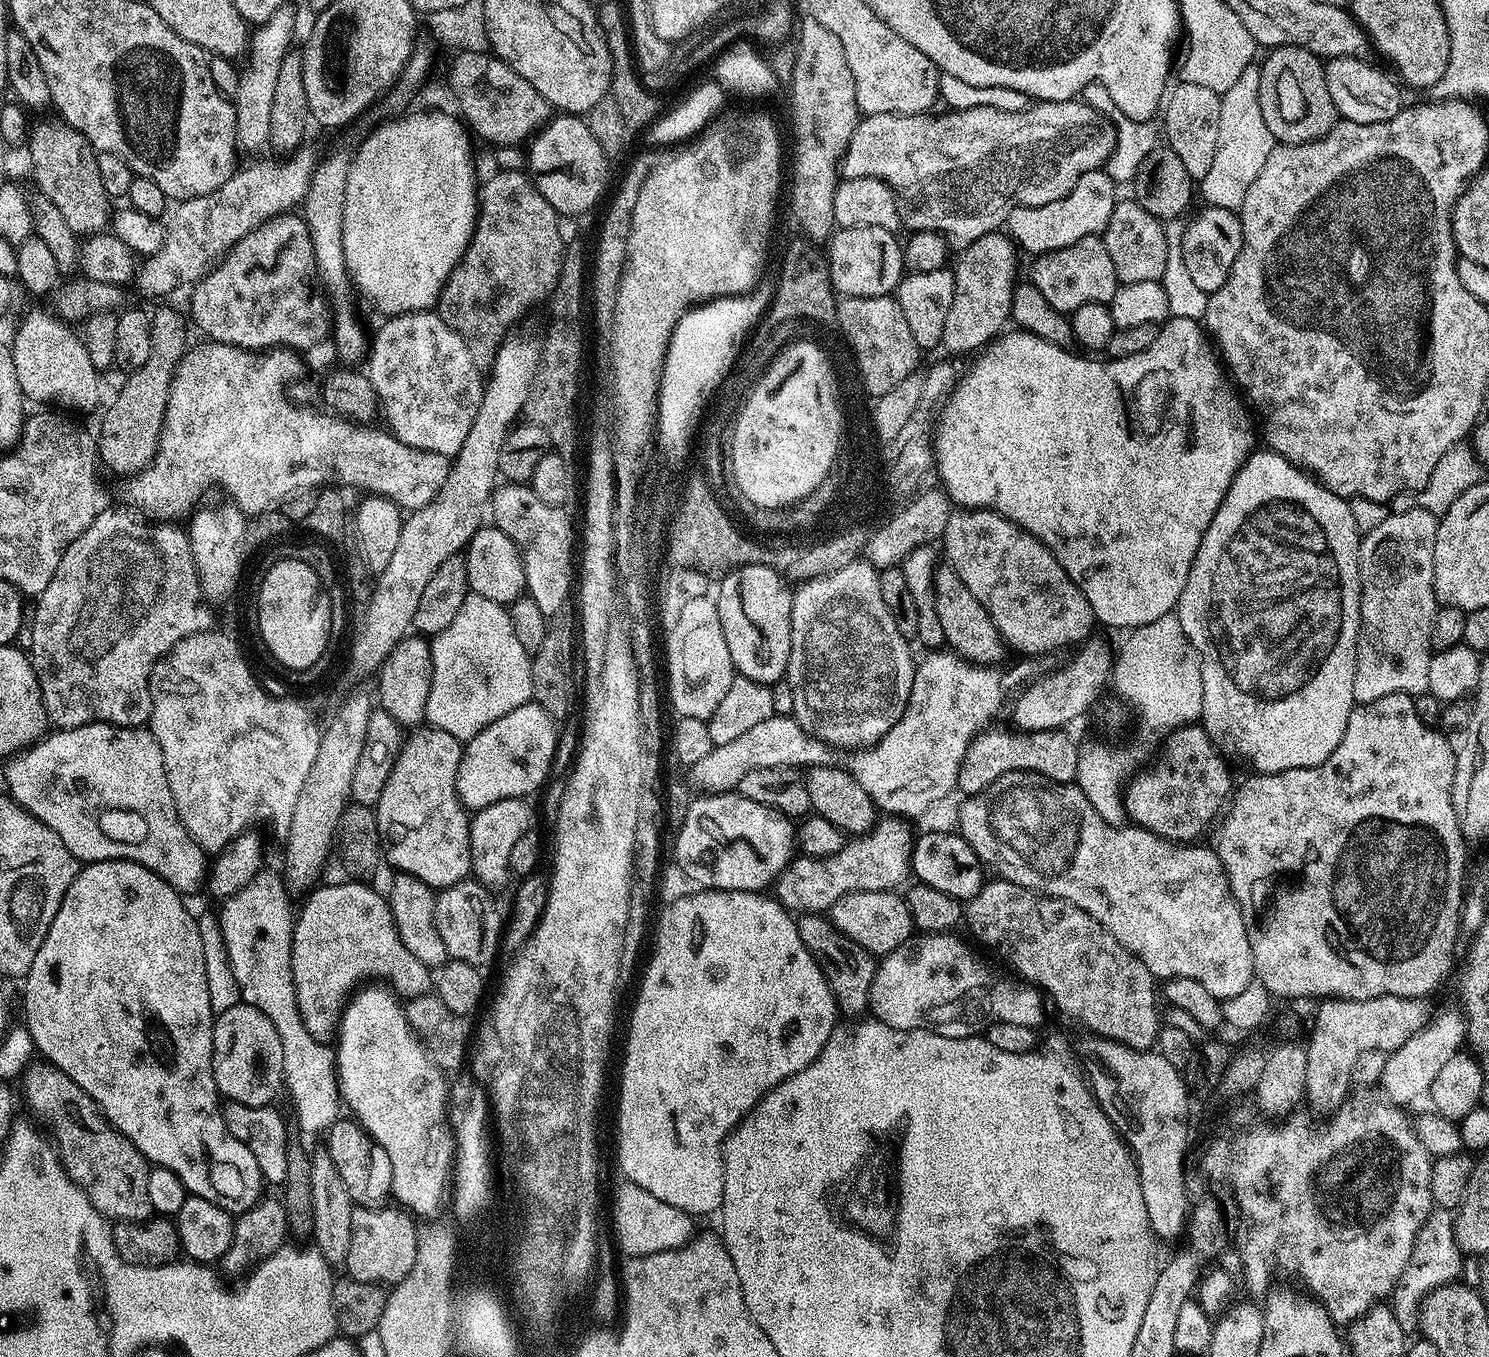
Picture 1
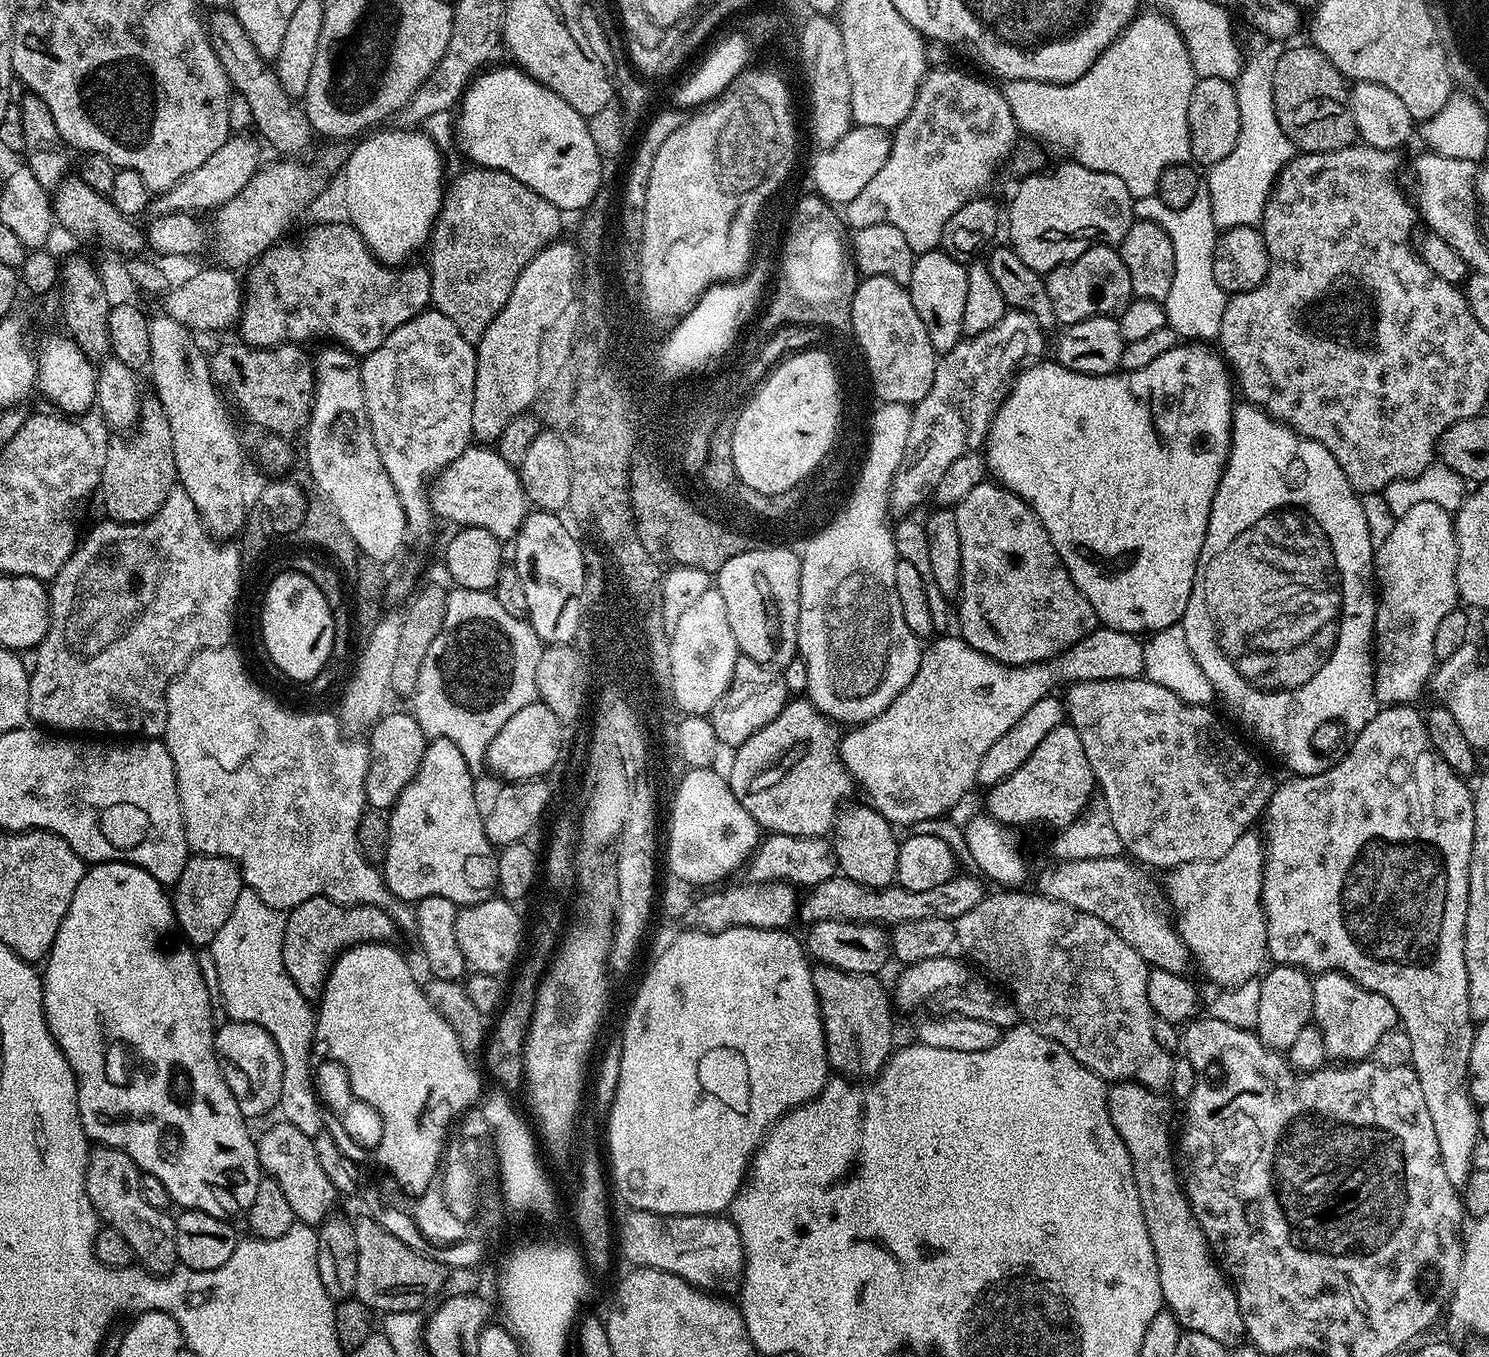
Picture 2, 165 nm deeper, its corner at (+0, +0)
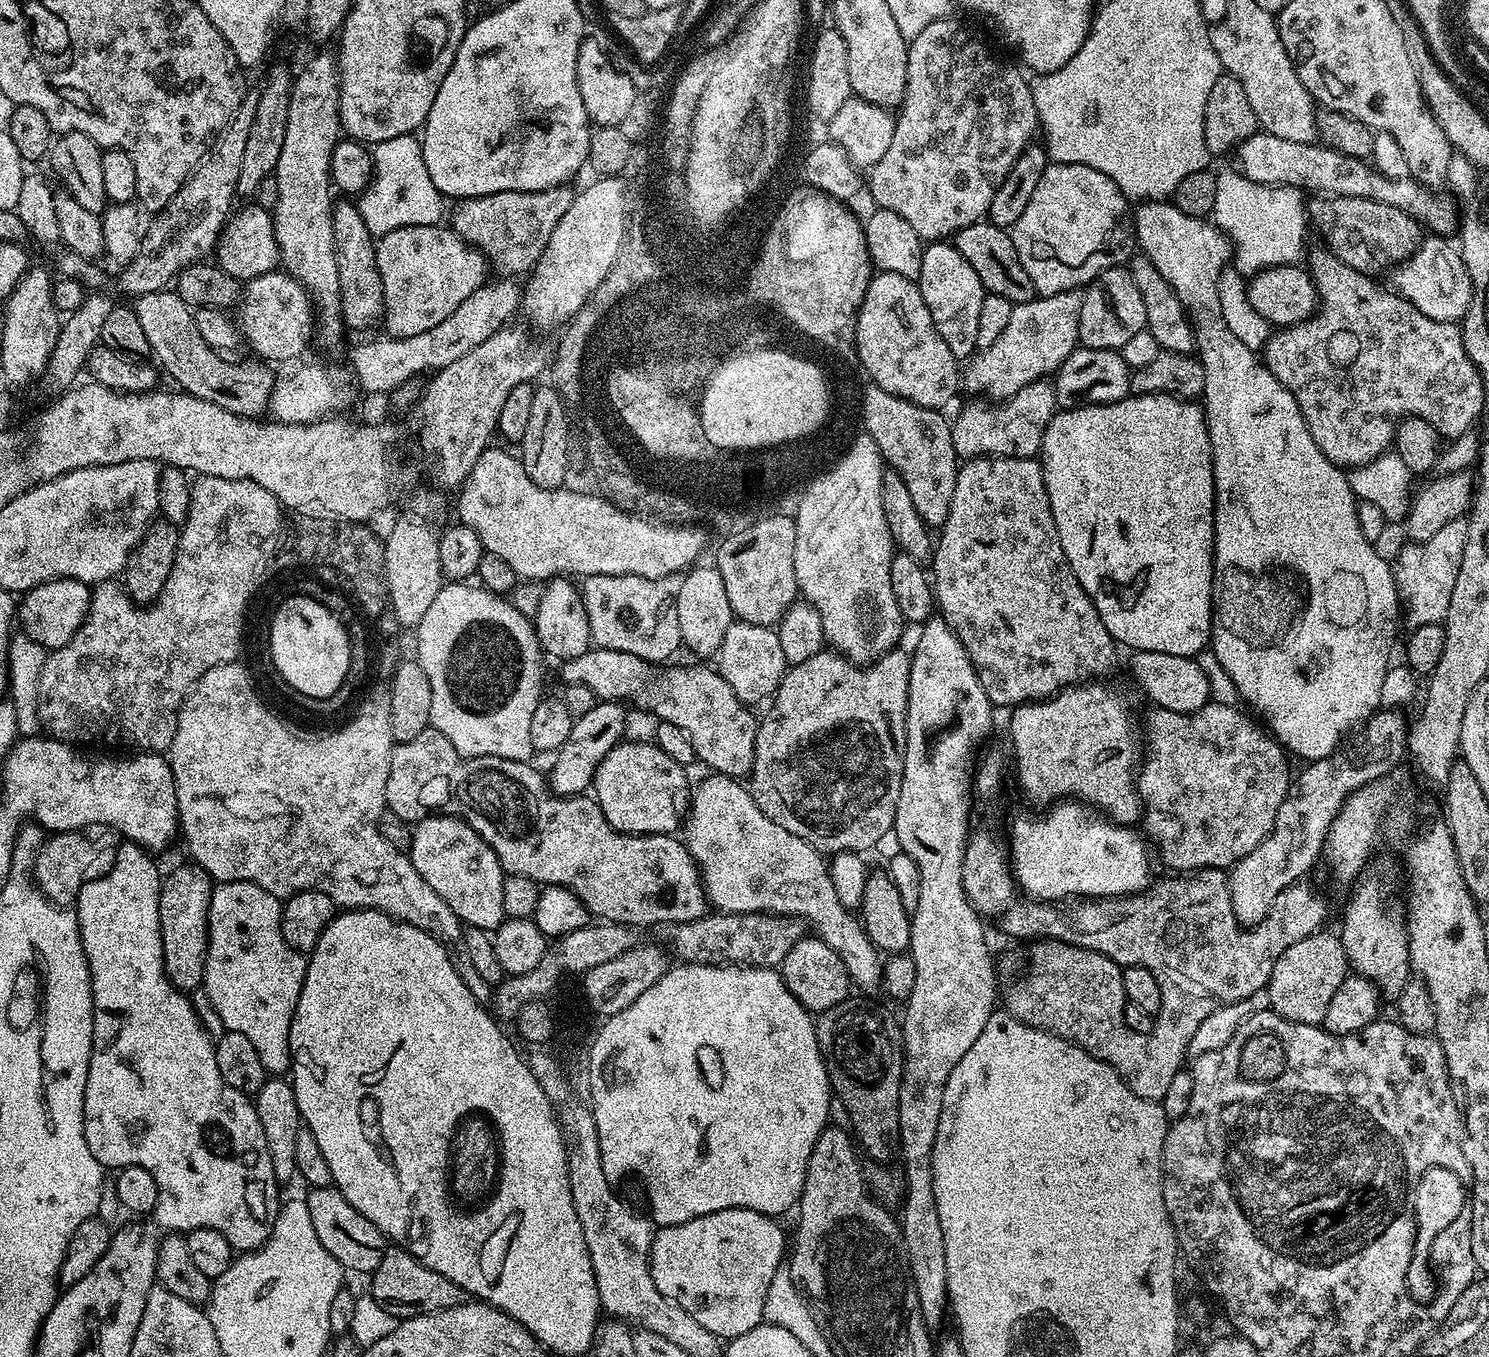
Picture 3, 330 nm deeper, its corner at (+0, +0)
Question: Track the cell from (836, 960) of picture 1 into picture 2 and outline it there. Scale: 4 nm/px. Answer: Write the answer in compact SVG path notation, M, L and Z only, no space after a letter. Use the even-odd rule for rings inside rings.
M817 963L812 968L812 981L816 997L820 1003L820 1017L824 1027L824 1045L828 1055L828 1063L836 1068L841 1077L851 1078L856 1082L868 1082L879 1076L894 1051L892 1044L892 1004L890 992L876 981L872 974L853 974L840 968L831 968L829 964Z

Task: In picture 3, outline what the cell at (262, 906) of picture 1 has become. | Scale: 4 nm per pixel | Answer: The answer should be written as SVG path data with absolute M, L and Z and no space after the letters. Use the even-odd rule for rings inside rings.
M226 880L217 883L212 890L208 911L208 953L202 985L210 998L210 1006L217 1011L225 1029L244 1035L254 1045L268 1074L289 1071L292 1062L292 1053L288 1050L290 1022L294 1018L308 969L305 953L291 948L286 938L282 938L281 911L282 904L277 896L262 890L262 886L254 882Z

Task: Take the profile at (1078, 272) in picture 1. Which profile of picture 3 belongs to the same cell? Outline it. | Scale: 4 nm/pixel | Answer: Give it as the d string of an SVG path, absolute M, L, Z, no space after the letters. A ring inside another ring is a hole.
M1127 267L1107 268L1083 289L1082 314L1078 314L1078 334L1083 347L1119 350L1147 326L1146 302L1142 302L1142 294L1138 294L1138 286L1134 286L1134 278Z

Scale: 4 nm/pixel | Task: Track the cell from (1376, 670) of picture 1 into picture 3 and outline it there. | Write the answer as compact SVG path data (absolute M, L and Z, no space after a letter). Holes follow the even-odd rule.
M1461 518L1454 522L1446 522L1434 538L1423 541L1422 546L1408 546L1397 554L1394 559L1392 573L1396 579L1396 589L1400 595L1403 615L1407 623L1412 626L1426 626L1427 624L1438 624L1446 618L1446 610L1450 610L1450 594L1454 591L1454 581L1458 579L1458 566L1462 566L1462 550L1466 546L1468 537L1468 521Z

